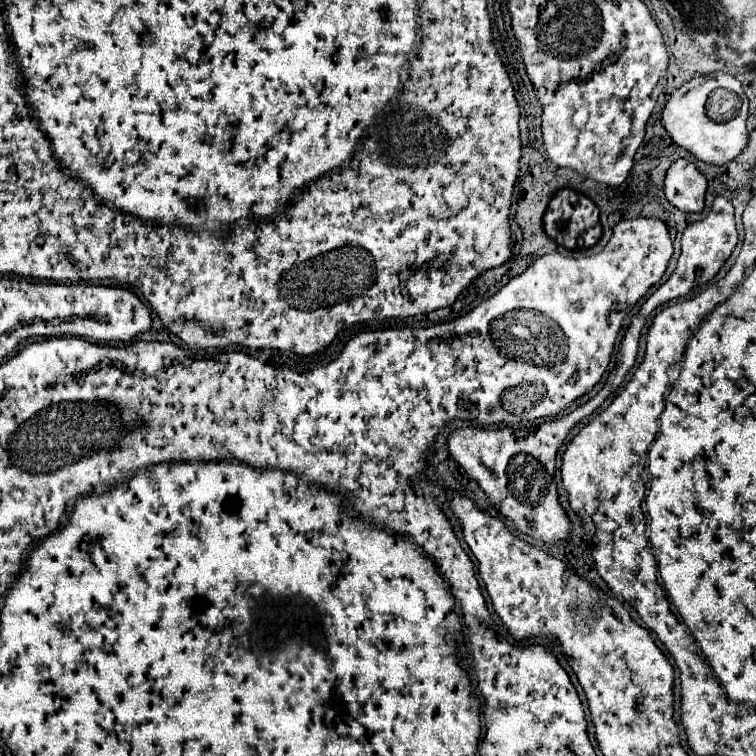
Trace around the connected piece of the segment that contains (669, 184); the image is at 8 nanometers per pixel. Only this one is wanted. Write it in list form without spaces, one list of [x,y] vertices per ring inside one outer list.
[[[677,159],[665,177],[665,195],[681,211],[703,211],[707,191],[705,175],[687,159]]]

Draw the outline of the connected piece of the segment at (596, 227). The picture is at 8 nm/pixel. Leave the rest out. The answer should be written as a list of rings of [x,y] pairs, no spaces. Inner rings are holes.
[[[559,189],[543,217],[545,223],[545,233],[565,249],[585,249],[599,241],[601,237],[601,223],[599,223],[599,209],[597,205],[583,193],[573,191],[573,189]]]

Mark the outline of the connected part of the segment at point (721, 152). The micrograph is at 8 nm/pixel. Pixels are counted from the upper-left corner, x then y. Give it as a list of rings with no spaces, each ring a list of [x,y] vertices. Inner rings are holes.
[[[711,73],[711,75],[693,77],[691,81],[687,81],[685,85],[681,85],[667,99],[665,109],[661,113],[661,123],[663,123],[665,131],[669,133],[669,137],[679,147],[683,147],[689,153],[697,155],[697,159],[701,159],[705,163],[723,165],[723,163],[735,159],[743,151],[743,147],[747,145],[747,129],[745,129],[745,121],[747,121],[747,101],[743,101],[741,111],[737,113],[735,119],[729,119],[725,123],[715,123],[715,121],[711,121],[705,115],[705,99],[717,87],[725,87],[729,91],[735,91],[741,99],[745,99],[745,93],[741,89],[741,83],[733,75],[729,75],[729,73]]]

